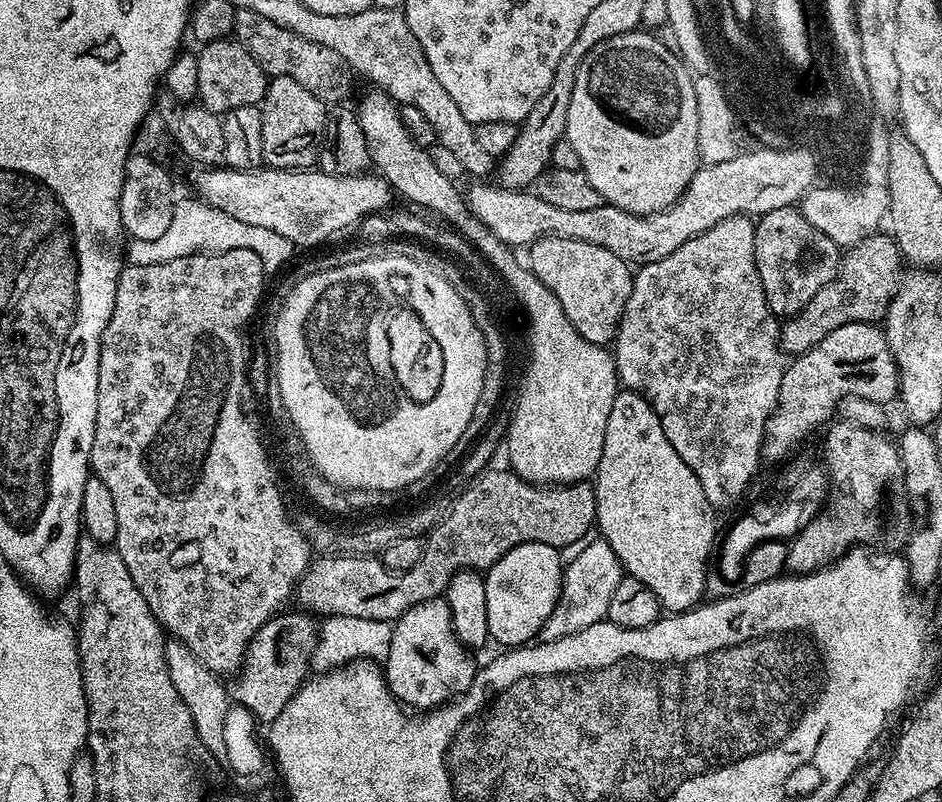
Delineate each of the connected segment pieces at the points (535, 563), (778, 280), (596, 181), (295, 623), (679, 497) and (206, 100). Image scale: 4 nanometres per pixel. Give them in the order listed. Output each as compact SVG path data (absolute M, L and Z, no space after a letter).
M526 542L522 546L514 546L498 562L494 562L491 568L487 569L484 576L486 586L486 622L488 623L488 634L493 641L504 644L505 649L527 646L539 637L546 618L554 610L558 602L558 594L562 590L564 581L565 565L560 564L561 549L554 546L546 546L542 542Z
M789 206L770 210L764 216L755 221L756 233L754 234L754 254L756 255L756 269L758 278L762 278L762 290L766 294L766 302L772 315L777 318L795 316L826 286L836 277L840 270L841 249L822 230L814 230L810 222L800 213L799 207Z
M648 30L618 34L606 42L598 42L598 46L594 46L594 50L590 50L586 58L582 58L574 78L574 94L570 97L570 110L566 114L566 130L564 131L570 146L574 146L574 151L578 153L581 169L586 174L586 178L590 178L590 186L598 190L601 201L635 216L649 216L670 207L684 193L686 186L694 178L697 168L702 164L698 150L698 98L694 98L693 73L689 71L679 55L669 45L668 49L656 36L659 35Z
M295 611L277 614L261 626L246 650L244 664L230 684L231 699L252 712L260 722L270 722L282 714L286 702L290 702L300 685L309 679L308 667L311 669L314 664L317 621L303 611Z
M617 391L614 406L610 406L594 487L595 527L614 550L621 569L648 586L661 609L675 614L697 607L708 580L708 555L718 540L718 512L706 498L694 470L670 446L650 402L637 392Z
M229 38L205 44L199 51L196 56L198 62L198 90L196 94L199 103L217 114L229 112L238 106L259 105L268 89L269 77L264 74L262 67L258 66L258 62L254 60L246 48L240 45L236 39Z

